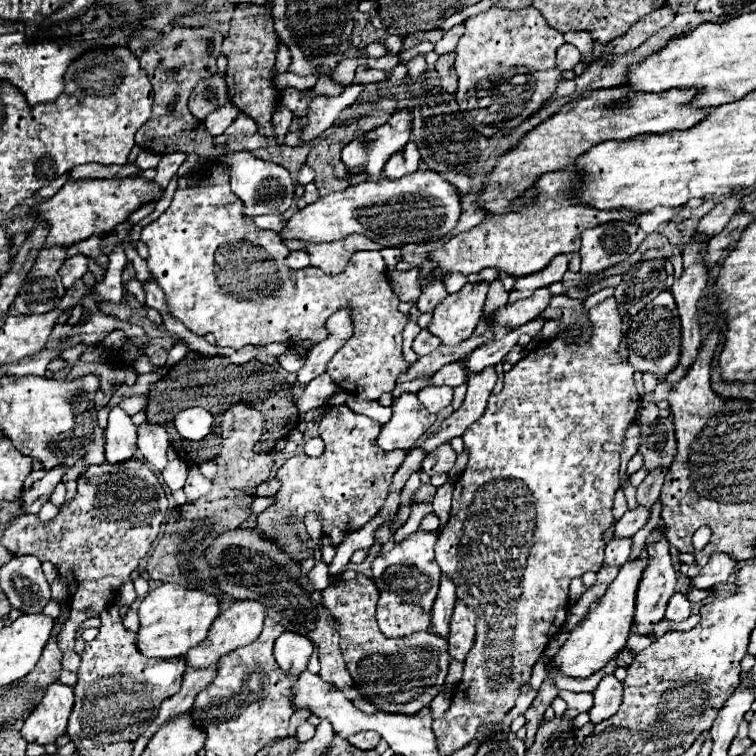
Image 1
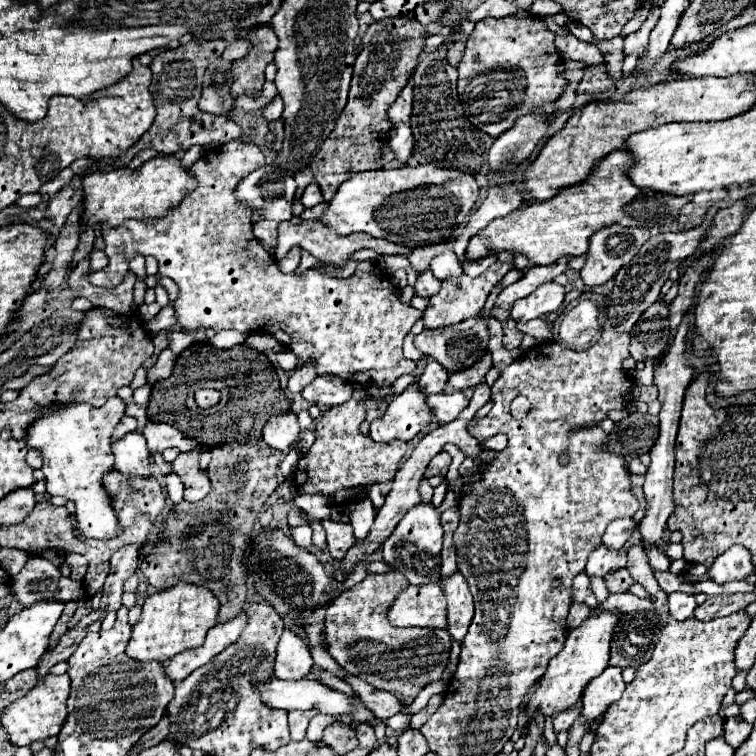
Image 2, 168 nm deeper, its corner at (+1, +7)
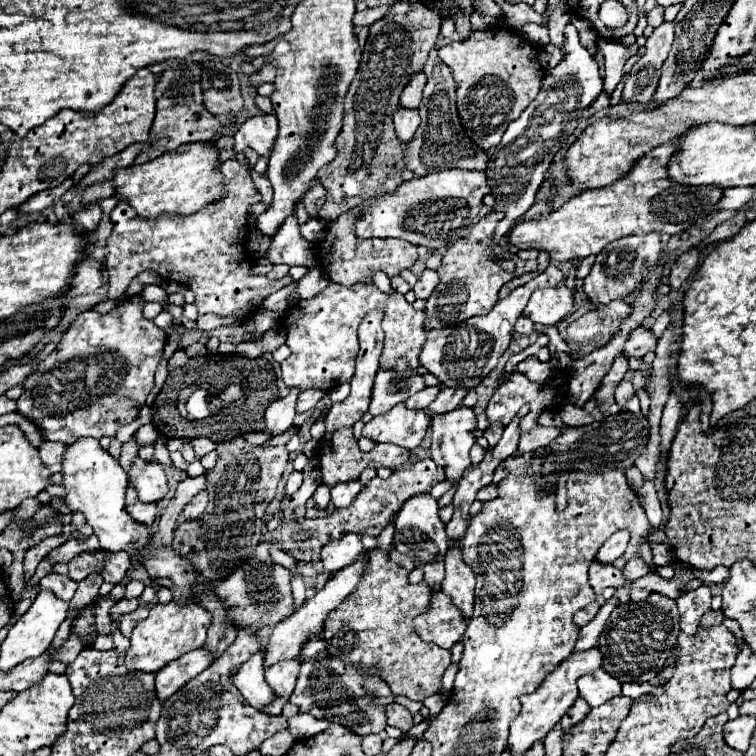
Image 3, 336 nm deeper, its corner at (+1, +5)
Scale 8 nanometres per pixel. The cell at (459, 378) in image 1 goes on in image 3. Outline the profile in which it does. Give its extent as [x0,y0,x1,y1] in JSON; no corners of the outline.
[404,388,438,410]

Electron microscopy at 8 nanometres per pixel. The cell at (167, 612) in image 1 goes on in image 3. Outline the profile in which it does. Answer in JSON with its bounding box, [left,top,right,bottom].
[126,602,210,672]

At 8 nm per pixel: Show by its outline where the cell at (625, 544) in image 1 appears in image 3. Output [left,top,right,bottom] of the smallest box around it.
[590,562,632,594]

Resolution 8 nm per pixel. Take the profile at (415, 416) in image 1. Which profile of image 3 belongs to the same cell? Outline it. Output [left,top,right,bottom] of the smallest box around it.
[362,404,430,450]

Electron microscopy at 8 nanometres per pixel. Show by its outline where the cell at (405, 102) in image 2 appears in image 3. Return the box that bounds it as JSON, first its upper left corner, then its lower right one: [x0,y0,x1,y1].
[400,70,426,108]

